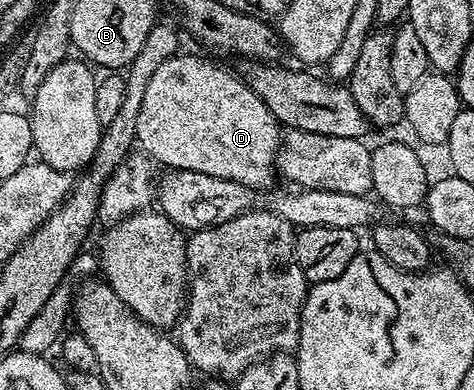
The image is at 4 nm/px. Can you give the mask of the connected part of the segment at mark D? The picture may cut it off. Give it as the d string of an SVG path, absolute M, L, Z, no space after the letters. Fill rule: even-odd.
M176 55L165 59L149 87L145 87L145 99L141 99L141 115L137 115L138 148L152 162L174 171L201 171L217 179L229 179L233 183L247 185L256 191L267 191L277 181L277 162L281 144L281 126L267 105L243 82L242 76L230 73L203 57Z

